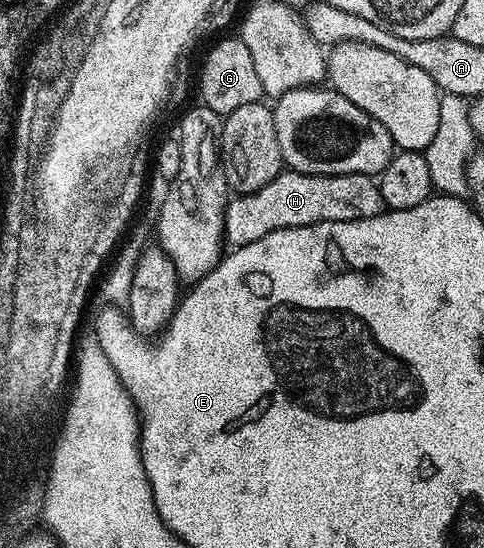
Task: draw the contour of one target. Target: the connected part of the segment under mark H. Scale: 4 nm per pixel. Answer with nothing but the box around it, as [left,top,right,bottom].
[223,170,385,249]

